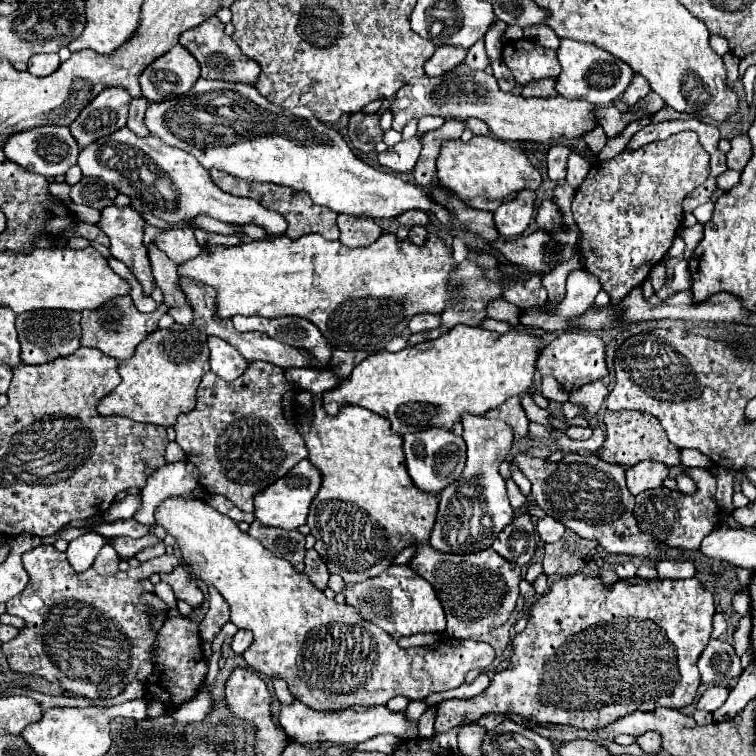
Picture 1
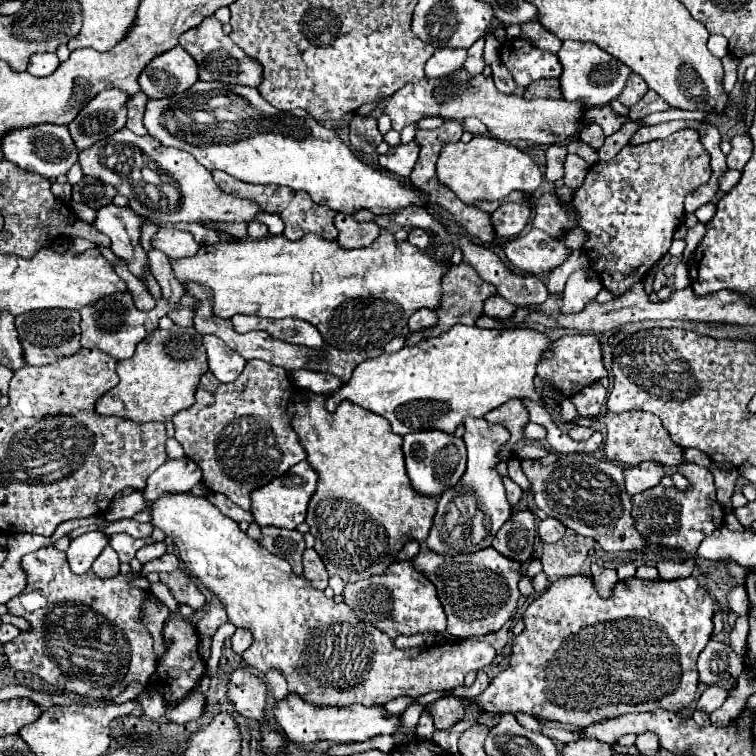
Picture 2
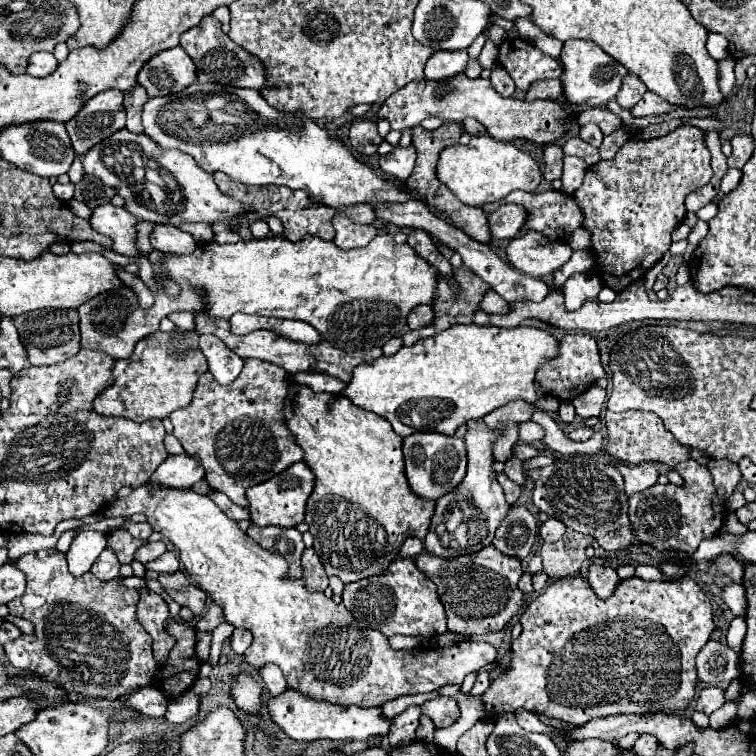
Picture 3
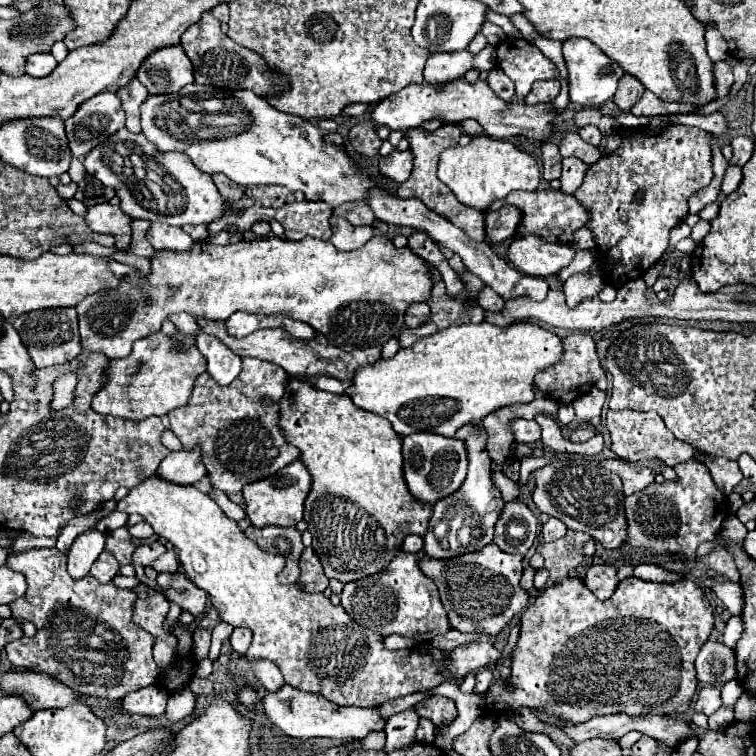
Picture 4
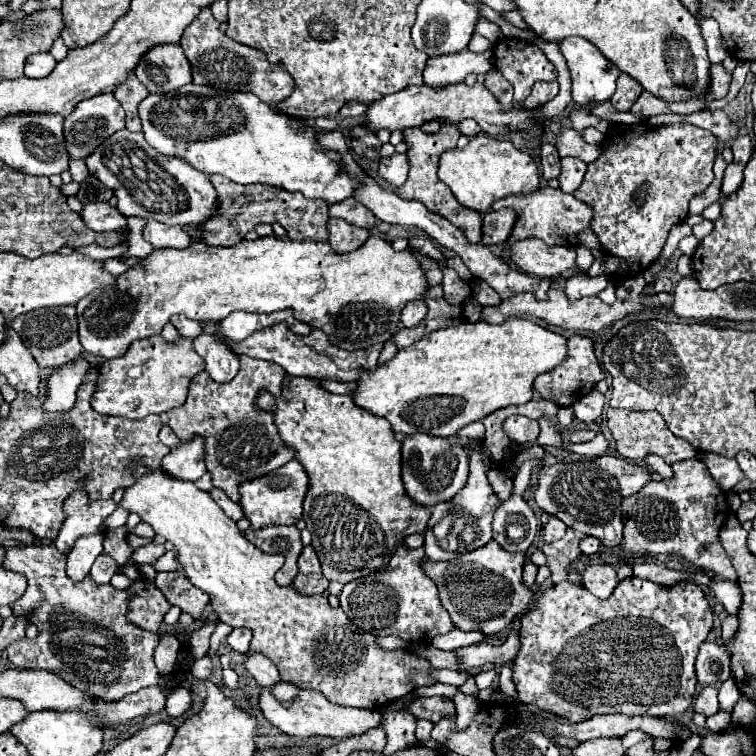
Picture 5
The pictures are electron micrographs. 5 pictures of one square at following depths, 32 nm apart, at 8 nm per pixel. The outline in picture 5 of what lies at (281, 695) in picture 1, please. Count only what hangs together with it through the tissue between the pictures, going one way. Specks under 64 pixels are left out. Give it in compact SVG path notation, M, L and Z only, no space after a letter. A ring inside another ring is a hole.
M252 654L246 656L246 670L256 678L256 682L264 688L268 686L276 686L278 682L282 682L278 668L262 654Z

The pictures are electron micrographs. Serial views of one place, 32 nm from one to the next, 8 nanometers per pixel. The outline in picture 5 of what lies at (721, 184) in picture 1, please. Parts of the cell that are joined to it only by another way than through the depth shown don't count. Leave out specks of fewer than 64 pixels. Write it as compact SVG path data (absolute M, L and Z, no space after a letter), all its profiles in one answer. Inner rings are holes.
M728 164L726 174L724 174L724 182L722 182L724 196L730 196L732 192L738 190L738 186L742 184L742 170L744 170L744 166L740 166L740 164Z

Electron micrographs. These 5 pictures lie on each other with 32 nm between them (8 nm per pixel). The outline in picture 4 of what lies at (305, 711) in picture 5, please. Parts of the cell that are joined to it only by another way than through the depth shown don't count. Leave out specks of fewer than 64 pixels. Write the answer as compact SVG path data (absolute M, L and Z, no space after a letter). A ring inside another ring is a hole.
M288 684L280 688L280 692L268 692L262 700L266 714L272 724L276 724L286 736L296 740L308 738L334 738L334 740L362 740L370 732L384 732L386 720L382 720L378 708L356 708L356 706L338 706L328 702L318 694L308 694L296 690Z

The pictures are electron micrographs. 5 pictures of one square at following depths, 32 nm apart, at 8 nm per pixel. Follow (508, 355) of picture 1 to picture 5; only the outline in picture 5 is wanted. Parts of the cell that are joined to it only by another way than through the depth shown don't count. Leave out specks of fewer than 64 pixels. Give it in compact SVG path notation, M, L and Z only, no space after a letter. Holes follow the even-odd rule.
M510 318L502 326L480 322L464 322L446 330L436 330L412 346L398 350L398 354L386 364L378 364L376 370L364 370L356 382L352 394L354 402L382 418L386 418L394 432L402 434L434 434L454 436L462 426L478 422L498 408L510 404L526 404L532 400L532 382L538 374L552 370L566 358L566 338L526 320Z

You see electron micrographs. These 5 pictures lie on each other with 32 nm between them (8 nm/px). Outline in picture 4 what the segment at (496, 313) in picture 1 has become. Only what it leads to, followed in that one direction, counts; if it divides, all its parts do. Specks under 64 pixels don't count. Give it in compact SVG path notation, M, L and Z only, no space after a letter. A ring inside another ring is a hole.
M484 288L484 290L480 292L478 304L480 304L484 310L498 312L503 309L505 301L492 290L492 288Z

